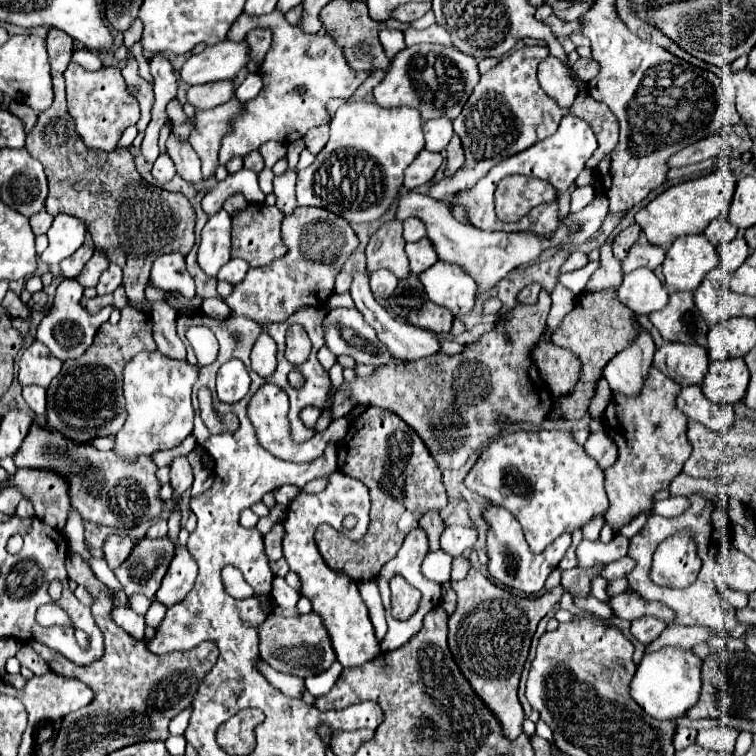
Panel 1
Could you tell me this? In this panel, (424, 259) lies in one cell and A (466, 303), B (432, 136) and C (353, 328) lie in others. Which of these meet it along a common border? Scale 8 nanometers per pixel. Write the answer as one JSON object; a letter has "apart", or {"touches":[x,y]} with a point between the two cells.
{"A":{"touches":[428,267]},"B":"apart","C":"apart"}

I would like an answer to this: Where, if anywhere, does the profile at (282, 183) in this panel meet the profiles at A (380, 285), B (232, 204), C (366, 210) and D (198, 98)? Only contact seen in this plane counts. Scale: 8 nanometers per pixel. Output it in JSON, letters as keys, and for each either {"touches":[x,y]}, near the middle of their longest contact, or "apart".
{"A":"apart","B":"apart","C":{"touches":[295,190]},"D":"apart"}

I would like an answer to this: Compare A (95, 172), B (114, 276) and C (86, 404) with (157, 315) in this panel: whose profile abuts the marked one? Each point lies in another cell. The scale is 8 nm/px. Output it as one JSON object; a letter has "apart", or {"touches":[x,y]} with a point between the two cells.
{"A":{"touches":[144,289]},"B":"apart","C":{"touches":[151,331]}}

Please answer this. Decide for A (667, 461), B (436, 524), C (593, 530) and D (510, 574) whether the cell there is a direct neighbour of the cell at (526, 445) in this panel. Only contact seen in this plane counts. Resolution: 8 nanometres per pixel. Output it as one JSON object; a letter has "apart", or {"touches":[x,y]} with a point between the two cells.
{"A":{"touches":[605,493]},"B":"apart","C":{"touches":[591,521]},"D":{"touches":[523,532]}}

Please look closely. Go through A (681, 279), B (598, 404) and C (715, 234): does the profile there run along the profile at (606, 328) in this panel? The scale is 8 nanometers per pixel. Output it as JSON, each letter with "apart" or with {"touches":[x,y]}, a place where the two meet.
{"A":"apart","B":{"touches":[592,394]},"C":"apart"}

